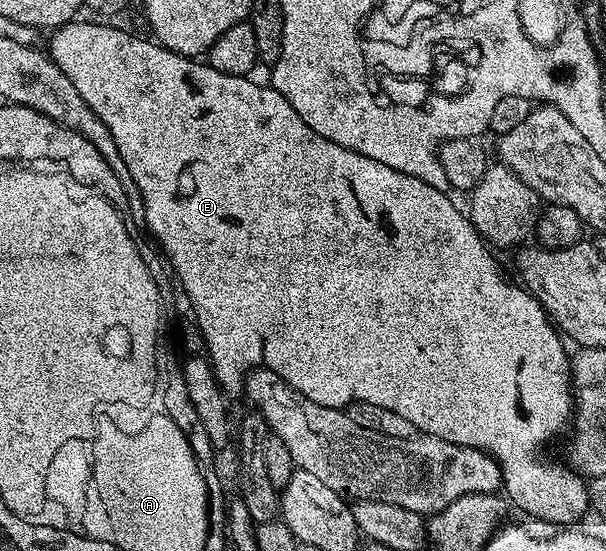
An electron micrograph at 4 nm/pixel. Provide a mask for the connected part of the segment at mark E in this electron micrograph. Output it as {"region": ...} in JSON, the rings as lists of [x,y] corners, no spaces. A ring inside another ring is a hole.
{"region":[[[73,21],[64,27],[55,28],[51,32],[52,40],[49,41],[48,47],[46,46],[47,54],[52,56],[52,59],[58,65],[58,69],[62,69],[62,73],[66,73],[66,77],[70,77],[70,82],[74,85],[74,89],[78,89],[78,93],[82,93],[82,101],[86,101],[86,105],[90,105],[90,109],[94,109],[94,113],[98,113],[98,117],[102,117],[102,122],[106,124],[106,129],[110,129],[110,137],[114,137],[114,145],[118,145],[118,153],[122,153],[122,161],[126,161],[126,169],[130,169],[130,177],[134,177],[134,185],[138,185],[138,193],[142,193],[144,223],[148,226],[149,233],[160,242],[160,247],[164,250],[164,255],[168,258],[168,263],[172,266],[172,271],[176,274],[176,279],[180,282],[180,287],[184,290],[184,295],[188,298],[188,303],[192,306],[193,313],[196,314],[194,322],[196,328],[200,331],[201,337],[204,339],[203,350],[212,364],[216,379],[220,382],[220,388],[224,390],[225,396],[243,396],[244,380],[248,372],[257,367],[269,367],[274,373],[278,373],[278,377],[282,377],[282,381],[286,381],[286,385],[290,385],[295,391],[302,393],[302,397],[310,397],[310,401],[314,401],[323,407],[339,407],[344,409],[349,404],[356,402],[379,405],[380,408],[390,409],[391,412],[406,417],[411,424],[416,426],[419,434],[433,435],[442,441],[453,443],[459,447],[473,447],[479,451],[486,452],[500,466],[502,491],[509,504],[515,510],[517,507],[522,514],[529,515],[532,519],[541,519],[544,523],[557,523],[555,525],[557,528],[564,529],[569,525],[579,524],[576,522],[584,514],[589,514],[588,483],[585,476],[576,474],[571,467],[565,465],[563,462],[560,462],[561,464],[547,463],[544,460],[544,446],[563,427],[565,430],[569,426],[574,414],[570,355],[569,352],[564,352],[565,340],[562,338],[561,332],[554,326],[552,320],[544,314],[544,309],[540,306],[540,302],[528,291],[524,290],[519,282],[513,281],[511,283],[504,276],[503,269],[496,264],[495,257],[491,255],[493,252],[490,250],[489,244],[485,243],[484,238],[476,232],[472,220],[468,218],[467,214],[461,208],[459,211],[452,204],[451,197],[453,198],[453,196],[451,194],[434,189],[434,185],[426,185],[426,181],[418,181],[418,177],[410,177],[406,173],[398,173],[398,169],[390,169],[390,165],[382,165],[382,161],[370,161],[370,157],[362,157],[362,153],[354,153],[354,149],[346,149],[326,137],[318,137],[318,133],[314,133],[314,129],[310,129],[310,125],[306,125],[306,121],[302,121],[302,117],[298,117],[298,113],[294,113],[294,105],[290,105],[290,101],[286,101],[286,97],[274,90],[271,85],[264,84],[263,87],[262,84],[255,83],[252,80],[254,78],[248,75],[231,76],[230,73],[219,72],[218,69],[212,68],[207,61],[197,61],[195,58],[187,55],[179,55],[173,51],[168,51],[151,38],[148,38],[149,40],[139,39],[138,36],[131,35],[130,32],[123,31],[120,27],[107,27],[109,24],[104,21],[94,21],[98,23],[80,22]]]}

